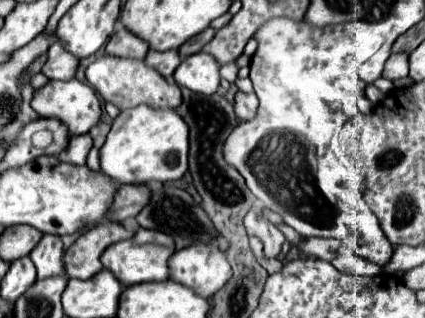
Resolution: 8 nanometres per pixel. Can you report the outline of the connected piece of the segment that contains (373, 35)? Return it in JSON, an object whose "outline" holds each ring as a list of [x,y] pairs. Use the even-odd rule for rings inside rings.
{"outline":[[[272,19],[262,25],[254,37],[258,39],[258,49],[250,63],[250,79],[260,99],[260,107],[256,119],[240,123],[230,133],[230,139],[224,143],[224,159],[242,173],[248,189],[262,201],[262,205],[280,213],[284,223],[294,227],[300,235],[334,237],[356,253],[364,251],[362,255],[376,265],[388,263],[392,255],[390,241],[382,233],[380,223],[366,205],[362,193],[346,185],[346,171],[330,149],[334,129],[340,129],[358,113],[356,101],[364,87],[358,69],[370,55],[374,55],[374,51],[378,51],[376,27],[358,21],[318,31],[306,21],[292,23],[292,19]]]}

